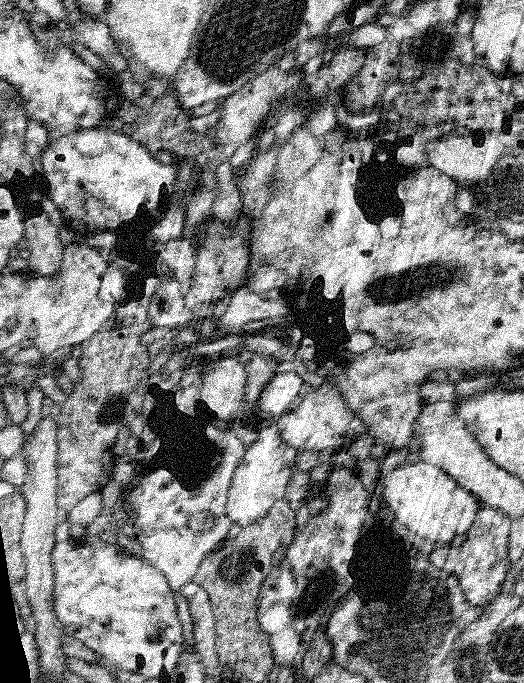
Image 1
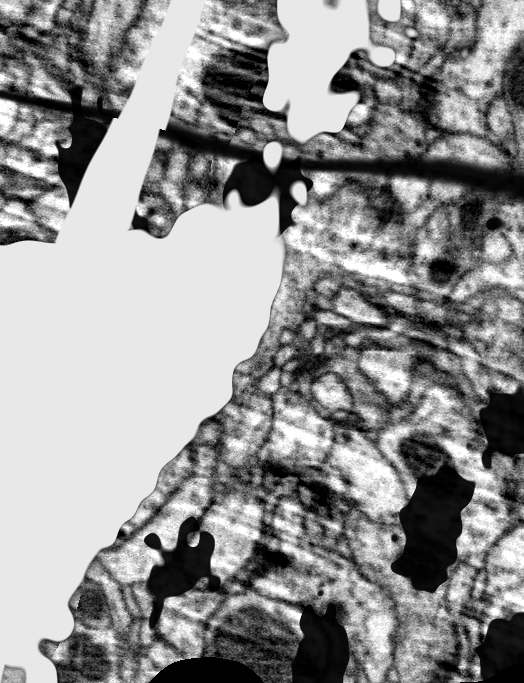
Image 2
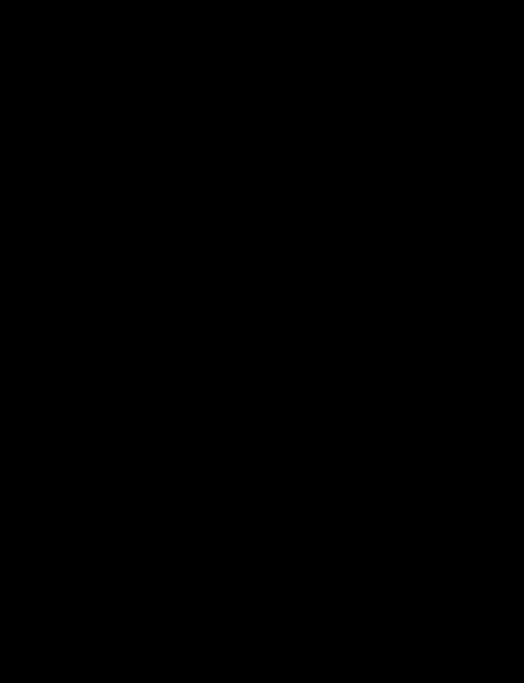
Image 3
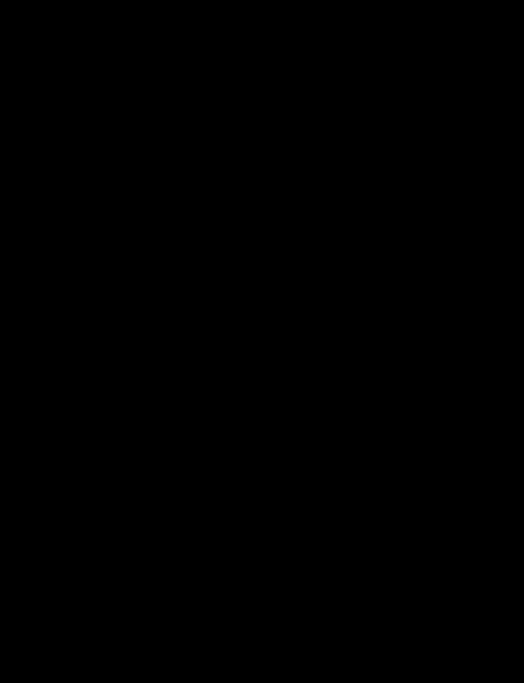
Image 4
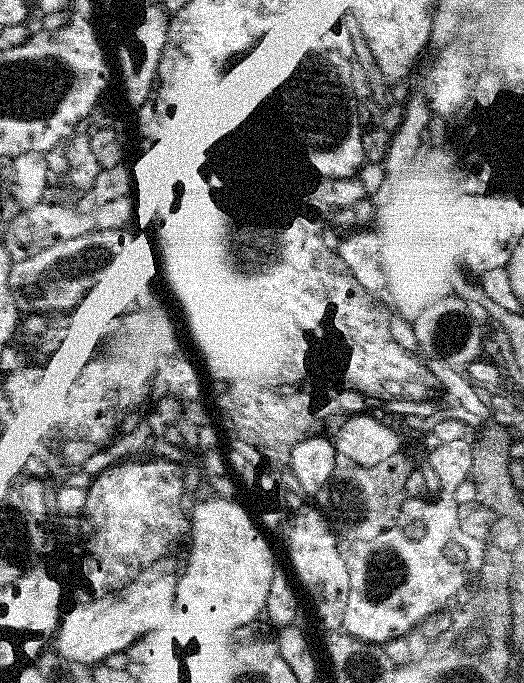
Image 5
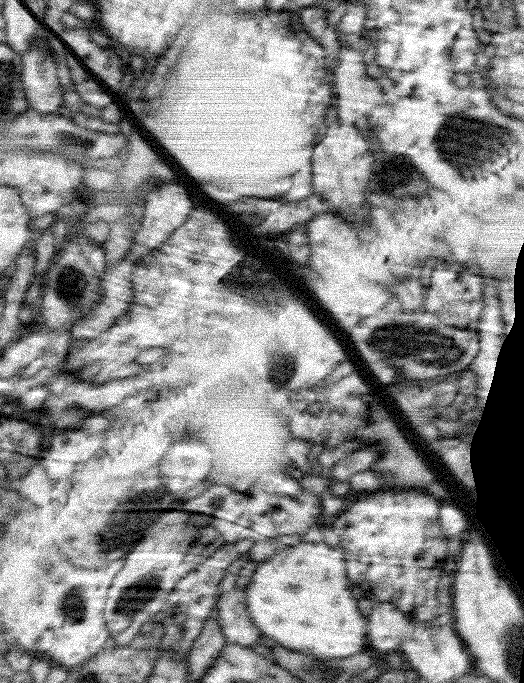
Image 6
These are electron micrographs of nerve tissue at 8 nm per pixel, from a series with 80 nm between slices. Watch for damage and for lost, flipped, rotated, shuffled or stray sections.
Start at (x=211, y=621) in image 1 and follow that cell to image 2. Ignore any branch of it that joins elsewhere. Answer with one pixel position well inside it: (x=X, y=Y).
(x=460, y=587)

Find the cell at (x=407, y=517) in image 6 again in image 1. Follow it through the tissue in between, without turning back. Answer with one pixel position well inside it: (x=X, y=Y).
(x=508, y=427)

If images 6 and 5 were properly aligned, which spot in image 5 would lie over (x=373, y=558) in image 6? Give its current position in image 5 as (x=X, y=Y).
(x=159, y=520)

